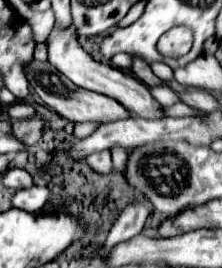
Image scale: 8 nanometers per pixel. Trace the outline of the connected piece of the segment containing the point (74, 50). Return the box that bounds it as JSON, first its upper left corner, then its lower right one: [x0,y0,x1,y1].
[49,28,165,120]

